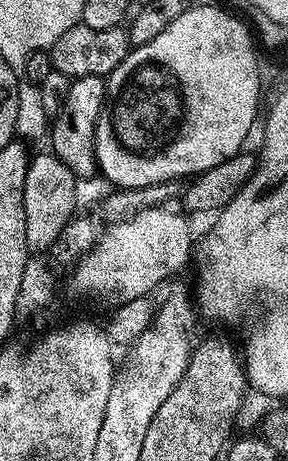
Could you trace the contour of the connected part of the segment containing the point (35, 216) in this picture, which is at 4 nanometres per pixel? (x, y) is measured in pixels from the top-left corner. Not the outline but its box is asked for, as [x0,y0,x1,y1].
[25,152,77,251]

